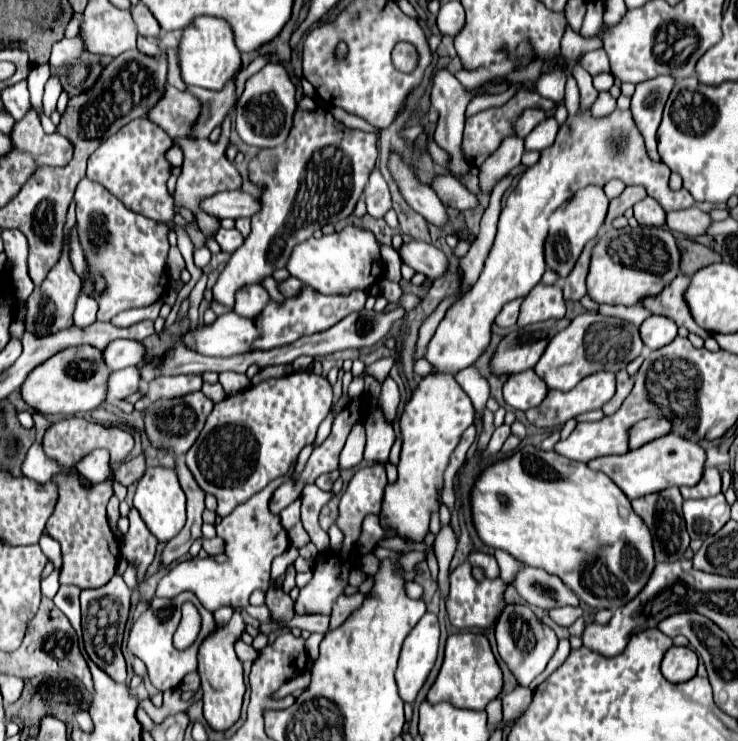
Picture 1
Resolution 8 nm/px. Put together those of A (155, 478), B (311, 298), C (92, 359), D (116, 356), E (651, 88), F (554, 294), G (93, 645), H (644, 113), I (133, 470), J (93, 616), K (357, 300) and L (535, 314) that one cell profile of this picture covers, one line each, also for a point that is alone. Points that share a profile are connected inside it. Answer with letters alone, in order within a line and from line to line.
A
B K
C
D
E H
F L
G J
I

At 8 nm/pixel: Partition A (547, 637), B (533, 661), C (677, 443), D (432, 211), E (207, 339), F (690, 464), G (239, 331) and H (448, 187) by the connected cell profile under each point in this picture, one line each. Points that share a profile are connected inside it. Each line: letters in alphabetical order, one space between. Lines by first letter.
A B
C F
D
E G
H

